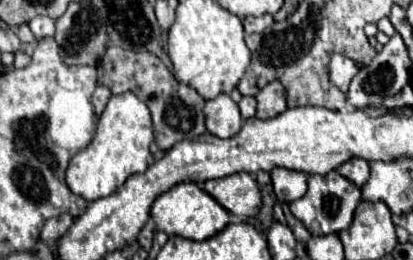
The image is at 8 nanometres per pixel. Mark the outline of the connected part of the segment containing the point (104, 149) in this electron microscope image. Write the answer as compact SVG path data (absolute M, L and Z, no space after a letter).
M131 91L111 95L105 111L99 117L99 125L93 141L81 149L69 163L67 185L75 195L87 201L95 201L111 195L135 173L145 173L149 159L149 145L153 143L153 125L147 105Z

